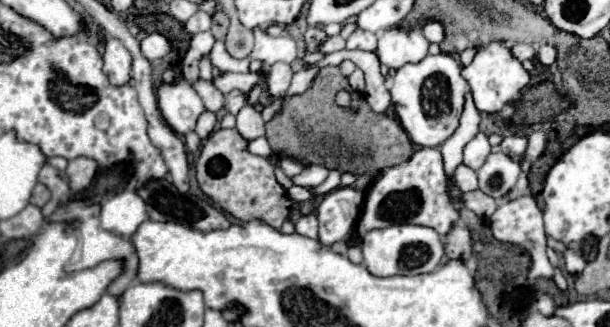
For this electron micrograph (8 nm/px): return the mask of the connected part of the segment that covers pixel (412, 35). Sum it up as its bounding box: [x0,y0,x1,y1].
[378,30,430,68]

